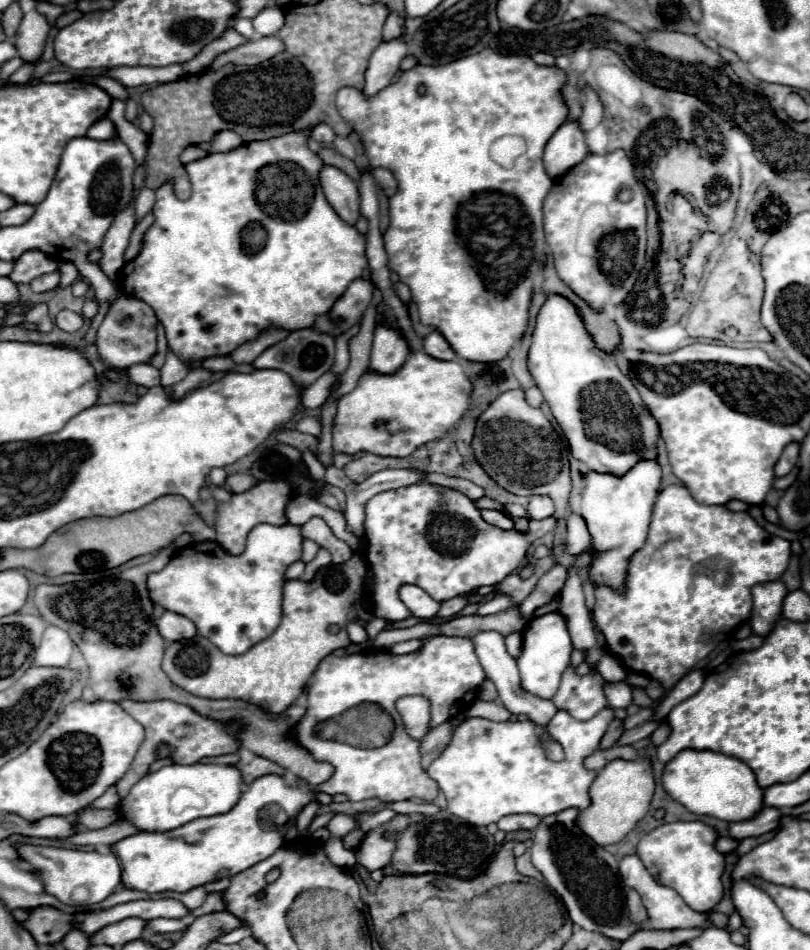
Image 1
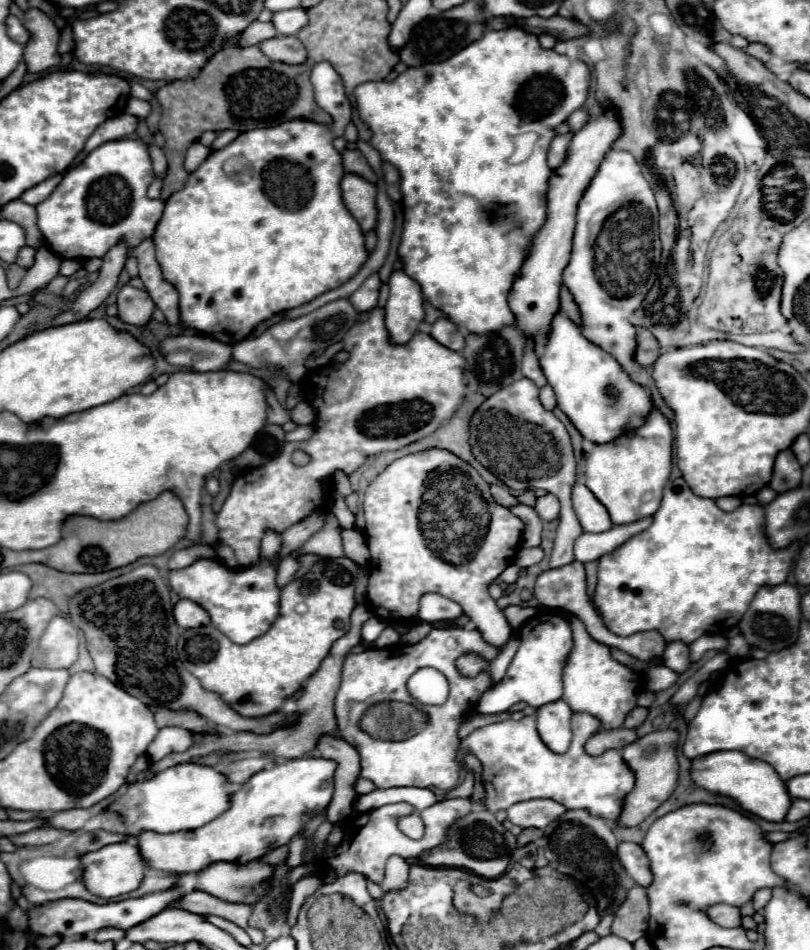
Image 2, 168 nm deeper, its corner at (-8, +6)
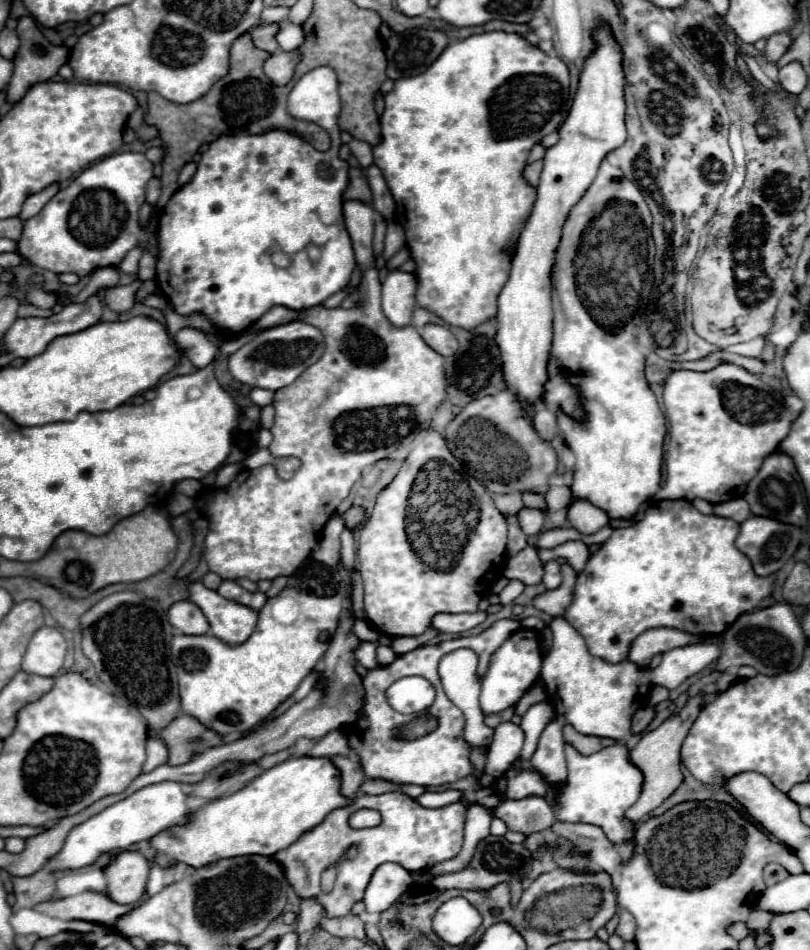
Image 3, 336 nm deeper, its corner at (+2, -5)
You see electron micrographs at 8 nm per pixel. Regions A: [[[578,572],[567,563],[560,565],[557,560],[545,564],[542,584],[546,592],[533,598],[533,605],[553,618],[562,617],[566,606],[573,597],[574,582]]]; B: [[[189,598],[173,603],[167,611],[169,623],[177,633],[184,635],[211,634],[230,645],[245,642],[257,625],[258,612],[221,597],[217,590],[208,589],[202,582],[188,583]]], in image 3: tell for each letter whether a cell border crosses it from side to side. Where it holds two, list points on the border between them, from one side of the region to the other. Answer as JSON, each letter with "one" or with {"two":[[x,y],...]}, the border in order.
{"A":{"two":[[560,565],[560,585],[546,590]]},"B":{"two":[[188,599],[192,600],[199,607],[207,619],[209,623],[208,633]]}}

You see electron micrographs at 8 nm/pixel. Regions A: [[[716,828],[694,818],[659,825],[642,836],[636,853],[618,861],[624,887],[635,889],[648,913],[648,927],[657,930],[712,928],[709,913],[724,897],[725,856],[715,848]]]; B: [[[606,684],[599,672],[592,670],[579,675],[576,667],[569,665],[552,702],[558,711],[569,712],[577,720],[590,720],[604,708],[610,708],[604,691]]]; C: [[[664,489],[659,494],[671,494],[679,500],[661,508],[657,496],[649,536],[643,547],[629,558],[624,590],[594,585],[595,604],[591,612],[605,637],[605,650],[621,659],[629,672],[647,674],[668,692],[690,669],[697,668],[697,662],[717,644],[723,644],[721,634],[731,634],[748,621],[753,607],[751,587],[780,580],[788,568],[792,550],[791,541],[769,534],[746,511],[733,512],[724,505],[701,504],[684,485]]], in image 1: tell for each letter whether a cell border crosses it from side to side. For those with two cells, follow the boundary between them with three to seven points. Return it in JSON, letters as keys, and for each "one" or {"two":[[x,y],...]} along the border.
{"A":{"two":[[636,853],[648,872],[659,883],[670,887],[690,907],[708,913]]},"B":"one","C":"one"}

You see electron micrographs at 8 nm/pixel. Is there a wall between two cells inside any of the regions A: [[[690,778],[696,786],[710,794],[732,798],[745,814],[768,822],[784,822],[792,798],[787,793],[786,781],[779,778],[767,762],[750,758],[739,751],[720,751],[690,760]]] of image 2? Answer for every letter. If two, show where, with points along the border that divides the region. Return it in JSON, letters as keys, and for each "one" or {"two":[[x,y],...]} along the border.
{"A":"one"}

